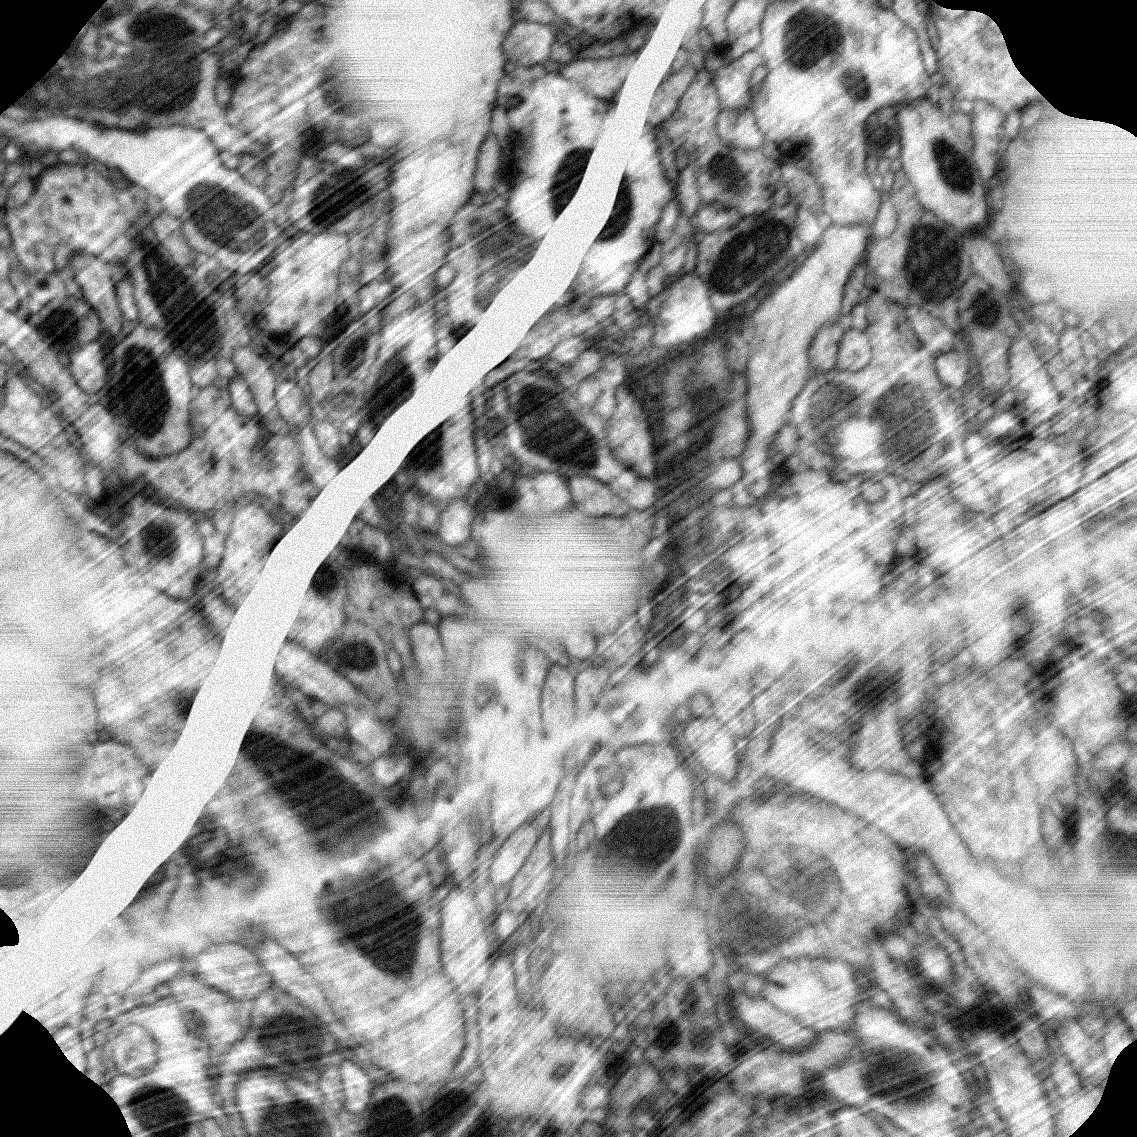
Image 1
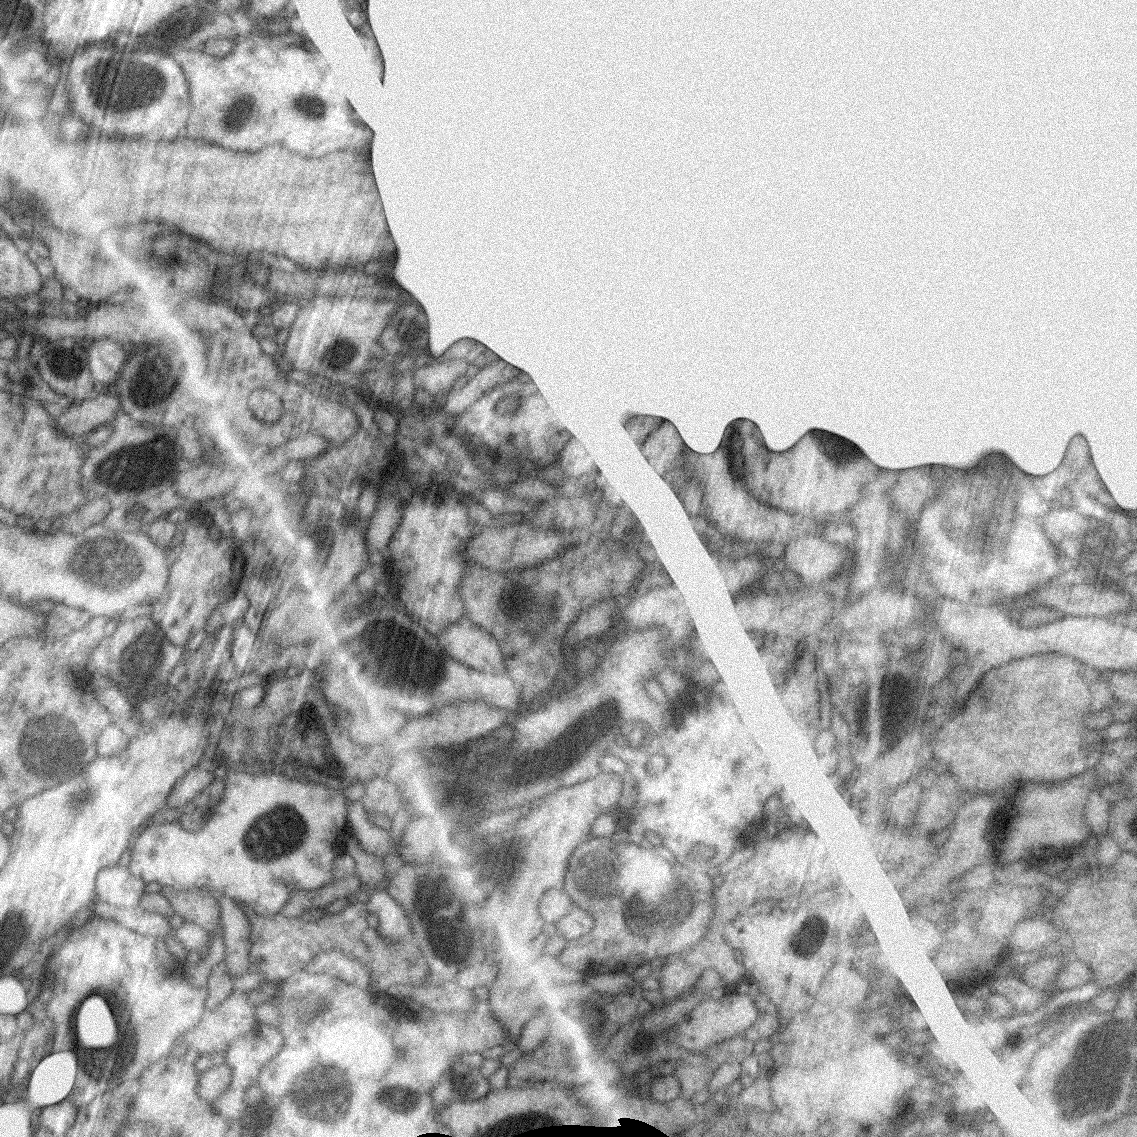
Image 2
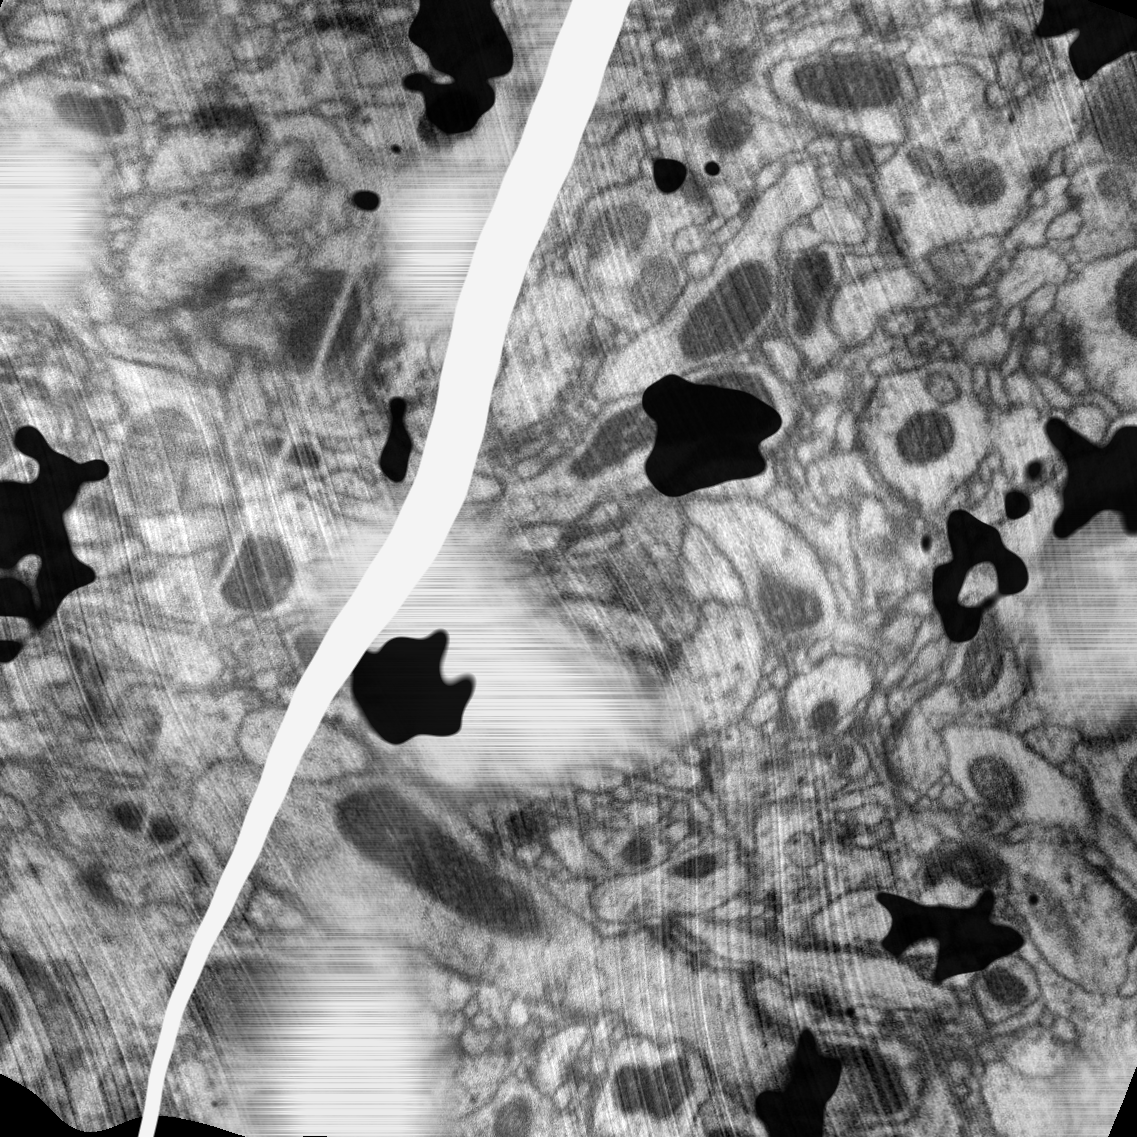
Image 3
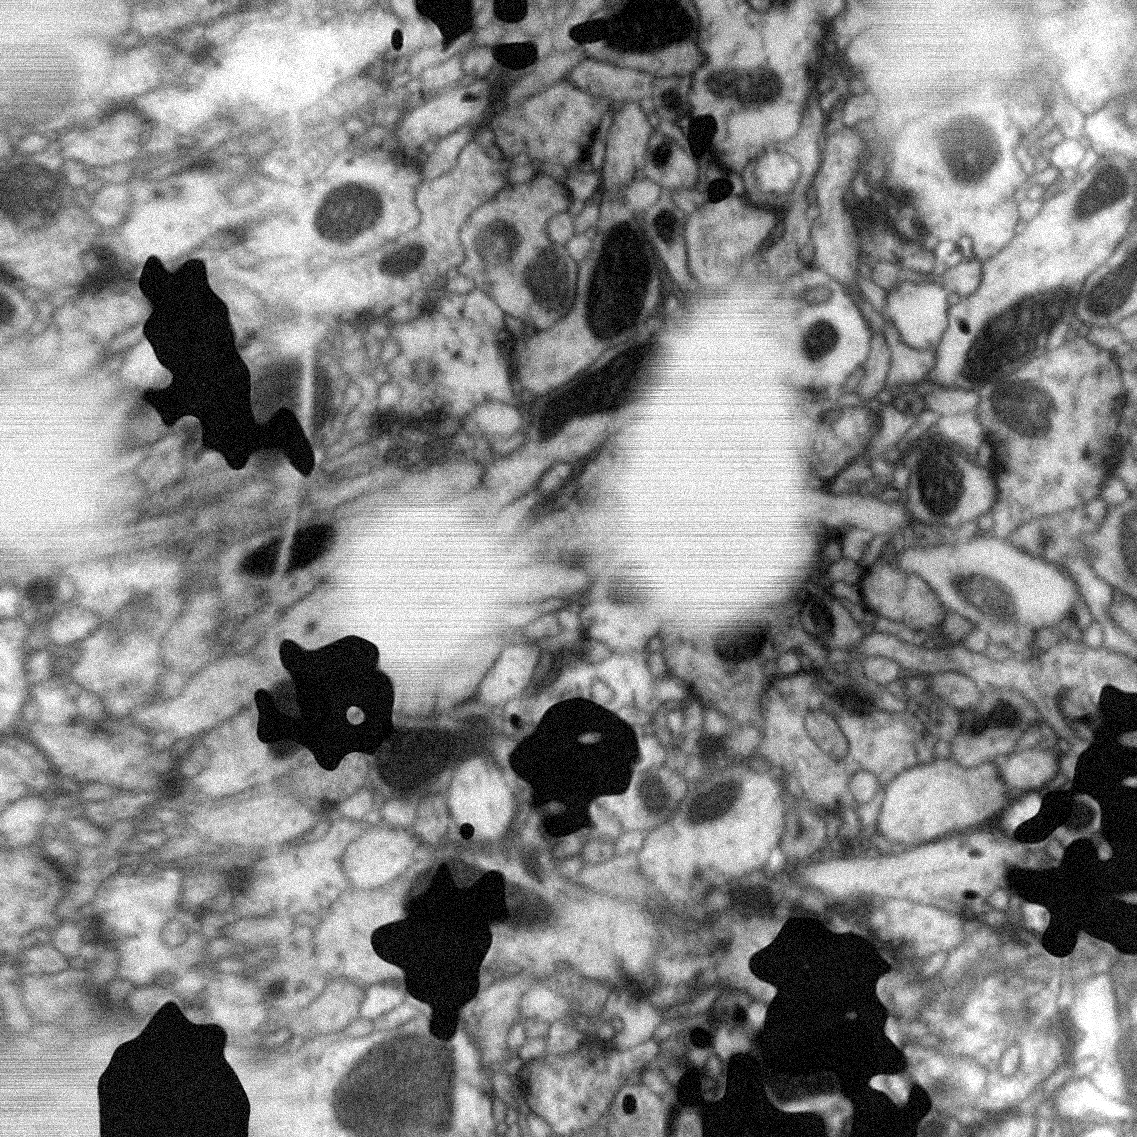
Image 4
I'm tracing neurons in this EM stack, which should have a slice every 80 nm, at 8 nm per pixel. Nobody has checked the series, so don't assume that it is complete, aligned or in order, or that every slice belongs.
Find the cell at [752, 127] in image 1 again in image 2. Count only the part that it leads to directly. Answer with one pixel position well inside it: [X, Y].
[346, 969]

